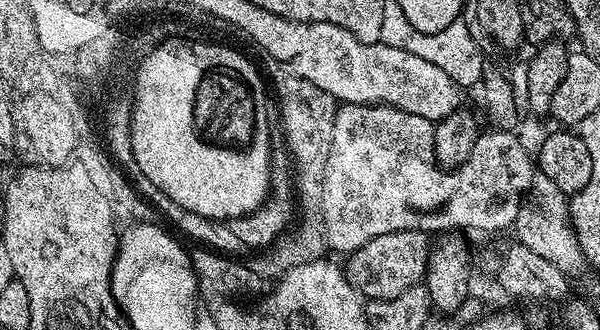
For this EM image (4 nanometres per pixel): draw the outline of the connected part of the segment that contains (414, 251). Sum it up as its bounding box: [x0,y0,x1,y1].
[345,228,432,300]

